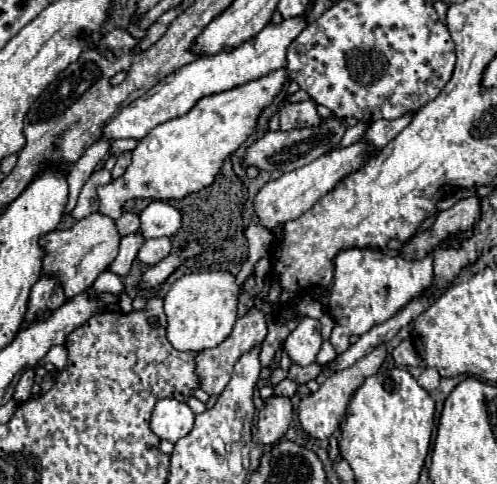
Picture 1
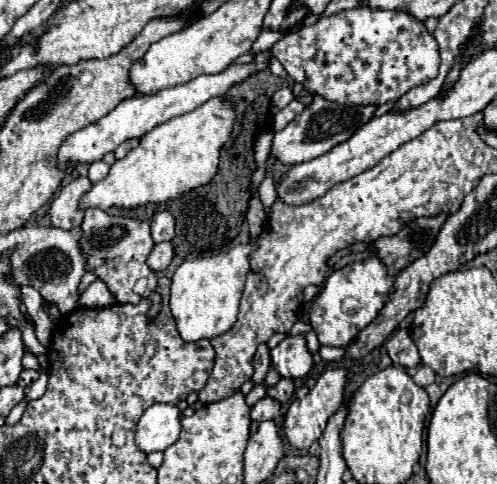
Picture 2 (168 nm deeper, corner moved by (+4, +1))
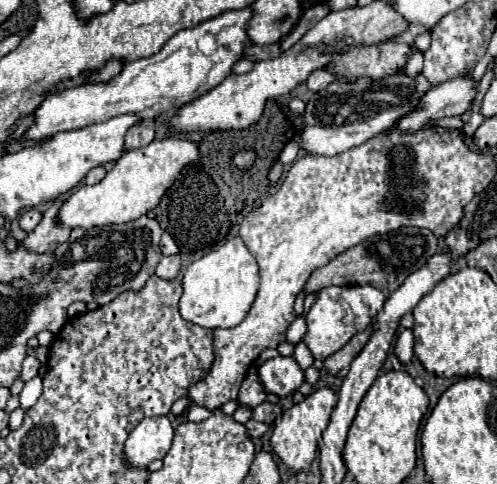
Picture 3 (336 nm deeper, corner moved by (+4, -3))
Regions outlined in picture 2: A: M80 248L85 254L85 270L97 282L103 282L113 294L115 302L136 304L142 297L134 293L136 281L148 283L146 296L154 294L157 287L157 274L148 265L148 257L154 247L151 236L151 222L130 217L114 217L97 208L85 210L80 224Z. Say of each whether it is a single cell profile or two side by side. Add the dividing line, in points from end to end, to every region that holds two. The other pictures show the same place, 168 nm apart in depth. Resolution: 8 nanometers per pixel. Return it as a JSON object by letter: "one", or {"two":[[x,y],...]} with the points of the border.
{"A":"one"}

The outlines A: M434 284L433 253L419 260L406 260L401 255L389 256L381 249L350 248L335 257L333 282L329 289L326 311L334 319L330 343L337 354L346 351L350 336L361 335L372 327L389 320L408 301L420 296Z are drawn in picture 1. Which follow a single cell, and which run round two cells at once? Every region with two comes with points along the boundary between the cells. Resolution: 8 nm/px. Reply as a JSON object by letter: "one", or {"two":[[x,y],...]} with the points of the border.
{"A":"one"}

